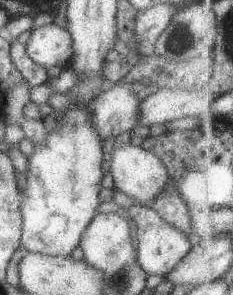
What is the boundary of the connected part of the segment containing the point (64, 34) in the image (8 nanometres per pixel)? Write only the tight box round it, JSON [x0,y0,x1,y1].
[25,23,72,68]

